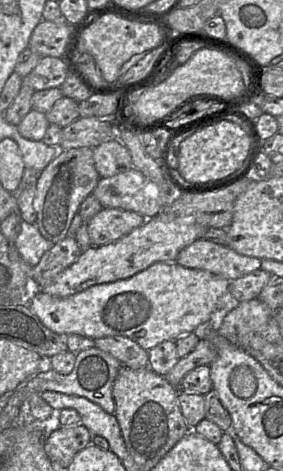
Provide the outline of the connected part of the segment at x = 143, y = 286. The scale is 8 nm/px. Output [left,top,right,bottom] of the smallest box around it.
[25,262,233,351]

